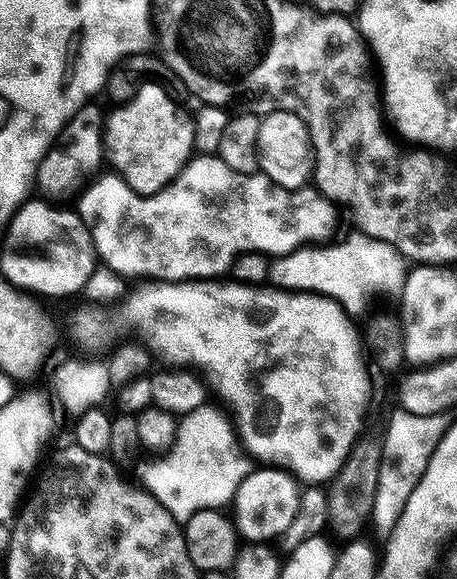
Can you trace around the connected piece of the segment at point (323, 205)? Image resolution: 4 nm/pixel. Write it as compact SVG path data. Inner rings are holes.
M200 154L194 155L189 163L182 168L173 183L168 184L163 190L153 192L149 196L139 194L122 176L116 174L108 174L109 176L98 175L96 178L90 179L84 185L83 191L80 193L81 201L75 204L75 211L80 214L85 225L89 228L89 233L93 235L93 251L113 272L118 272L121 276L146 276L149 282L213 282L230 271L233 267L233 261L244 252L264 252L270 258L285 256L289 252L295 251L302 246L312 245L314 242L321 242L328 239L331 232L337 228L337 216L339 217L339 209L336 204L329 201L328 196L322 196L316 187L306 186L296 190L284 188L275 182L271 182L271 178L267 178L260 171L255 171L250 176L239 174L235 170L231 170L231 166L227 166L227 162L223 162L220 156L216 154Z

